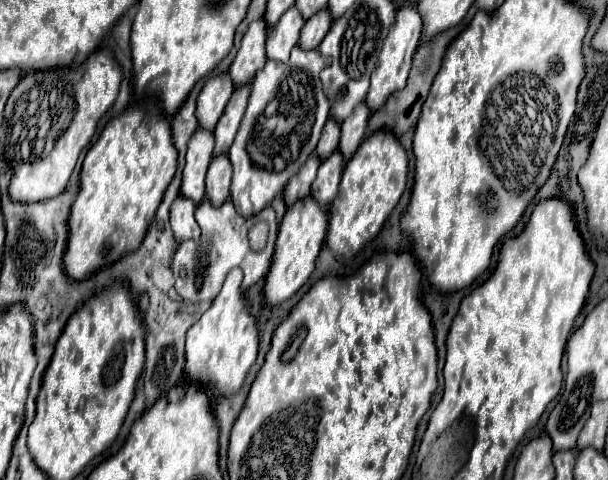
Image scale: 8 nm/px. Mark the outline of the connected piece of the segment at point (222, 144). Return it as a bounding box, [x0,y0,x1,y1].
[213,86,249,156]

